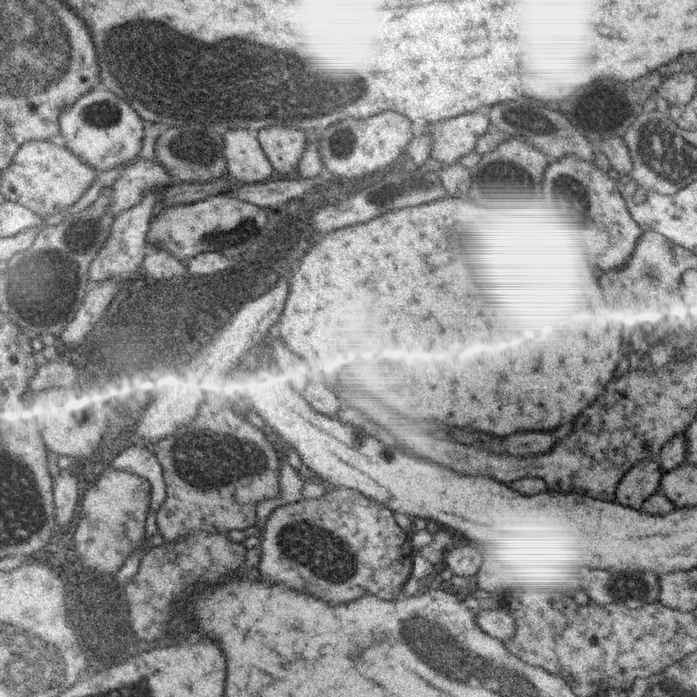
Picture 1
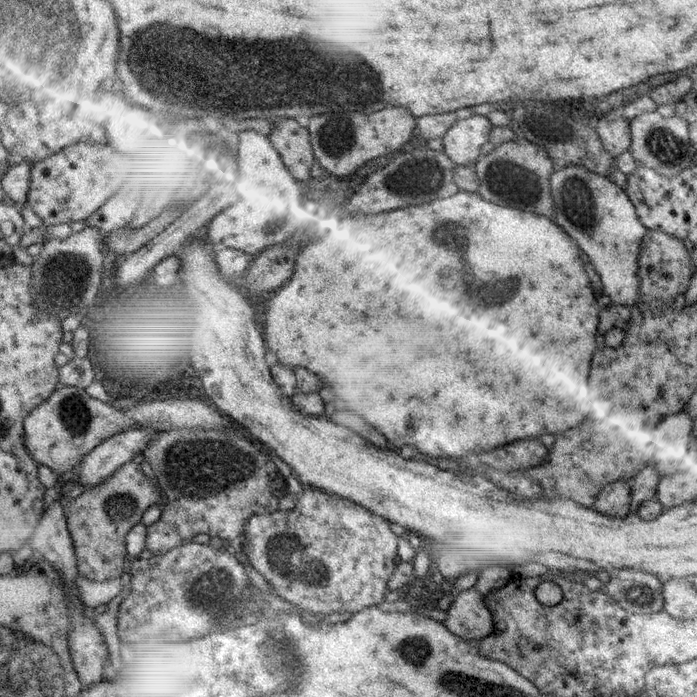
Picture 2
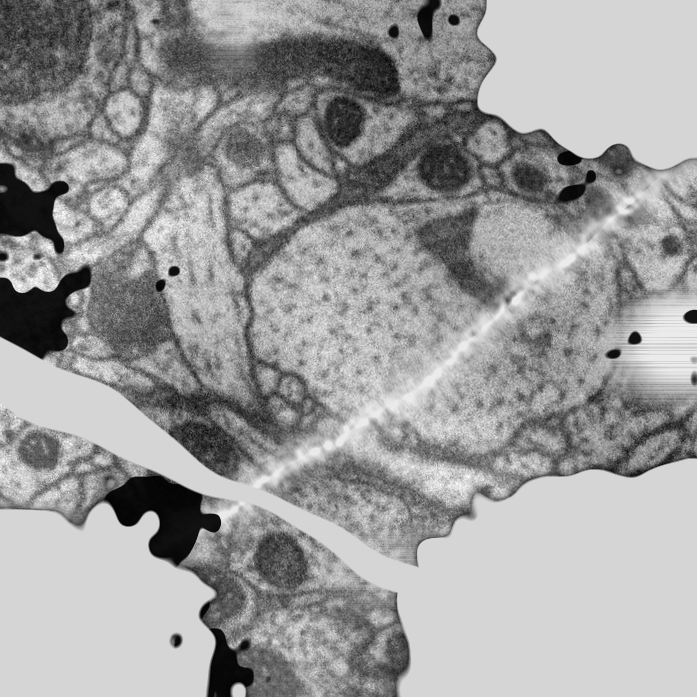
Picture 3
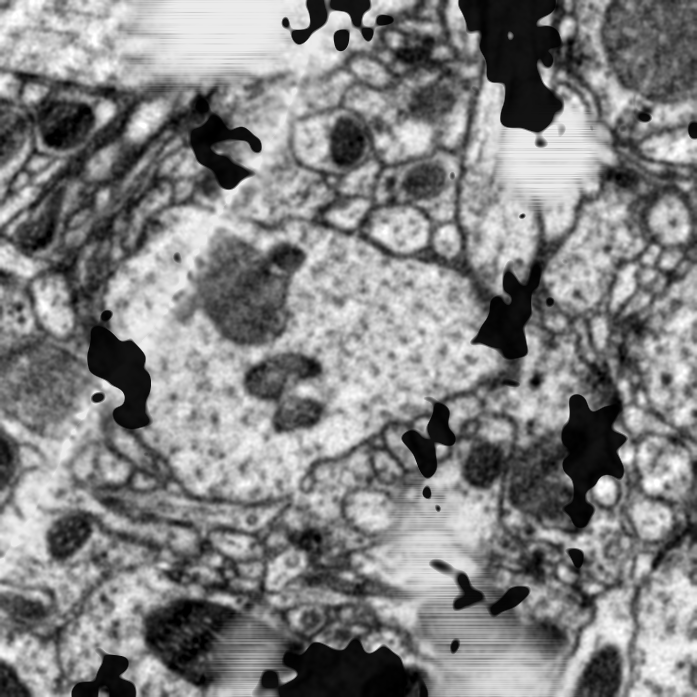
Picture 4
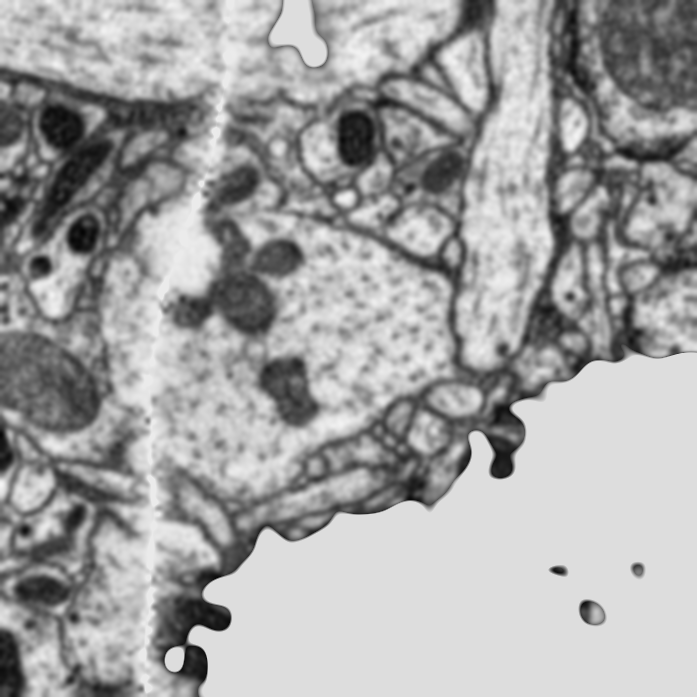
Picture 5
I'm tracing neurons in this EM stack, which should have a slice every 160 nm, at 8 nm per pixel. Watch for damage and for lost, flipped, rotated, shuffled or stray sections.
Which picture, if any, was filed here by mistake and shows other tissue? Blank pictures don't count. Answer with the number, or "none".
none

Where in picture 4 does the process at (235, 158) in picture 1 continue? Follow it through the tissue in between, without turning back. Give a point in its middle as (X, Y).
(345, 214)

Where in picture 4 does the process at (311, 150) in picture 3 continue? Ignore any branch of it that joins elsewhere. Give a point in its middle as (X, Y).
(358, 183)

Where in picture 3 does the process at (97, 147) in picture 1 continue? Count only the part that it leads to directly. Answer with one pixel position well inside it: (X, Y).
(125, 111)

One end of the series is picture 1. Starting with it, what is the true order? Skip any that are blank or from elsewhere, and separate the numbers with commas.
1, 2, 3, 5, 4

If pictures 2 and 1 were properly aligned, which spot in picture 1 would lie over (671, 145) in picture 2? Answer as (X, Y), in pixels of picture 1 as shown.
(671, 150)

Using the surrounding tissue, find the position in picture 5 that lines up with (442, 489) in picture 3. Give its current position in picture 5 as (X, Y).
(269, 516)

